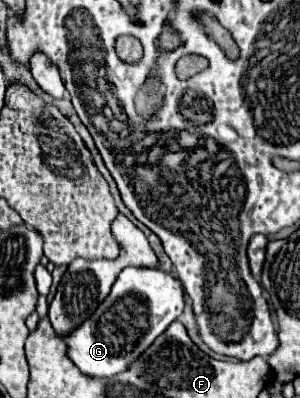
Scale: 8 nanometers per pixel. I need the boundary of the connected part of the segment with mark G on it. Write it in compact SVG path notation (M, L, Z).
M127 267L117 277L109 297L73 335L69 335L69 357L87 377L107 379L131 367L133 361L183 313L183 285L161 269Z

